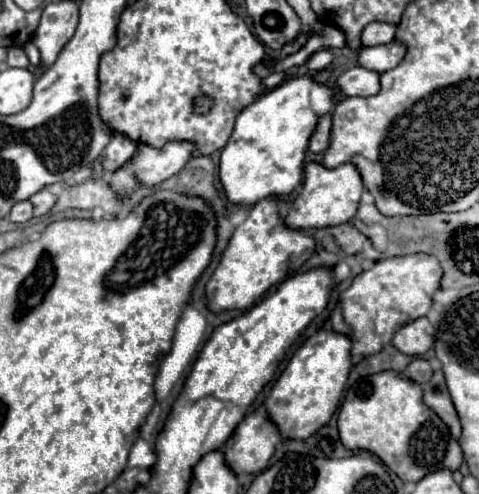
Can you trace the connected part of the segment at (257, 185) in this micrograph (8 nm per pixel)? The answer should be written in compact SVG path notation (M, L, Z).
M311 77L289 79L277 89L263 93L249 107L245 107L233 125L233 133L227 145L221 149L219 157L219 181L223 185L225 197L235 205L255 205L261 199L275 197L283 201L291 195L303 179L303 159L311 133L315 131L317 119L333 109L333 91L327 85L315 83Z

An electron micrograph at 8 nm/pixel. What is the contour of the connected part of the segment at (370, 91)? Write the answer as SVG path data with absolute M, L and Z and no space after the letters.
M353 67L339 75L337 87L345 97L369 97L379 93L379 73L363 67Z

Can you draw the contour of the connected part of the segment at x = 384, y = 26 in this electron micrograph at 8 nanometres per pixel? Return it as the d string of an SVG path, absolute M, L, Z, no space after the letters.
M369 23L361 35L361 41L365 47L369 45L385 45L385 43L391 43L395 39L395 25L389 25L389 23Z

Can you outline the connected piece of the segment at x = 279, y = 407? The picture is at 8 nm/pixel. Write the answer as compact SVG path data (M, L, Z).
M319 331L293 353L265 401L269 417L279 425L285 439L307 439L331 419L341 401L349 371L351 339L335 331Z

